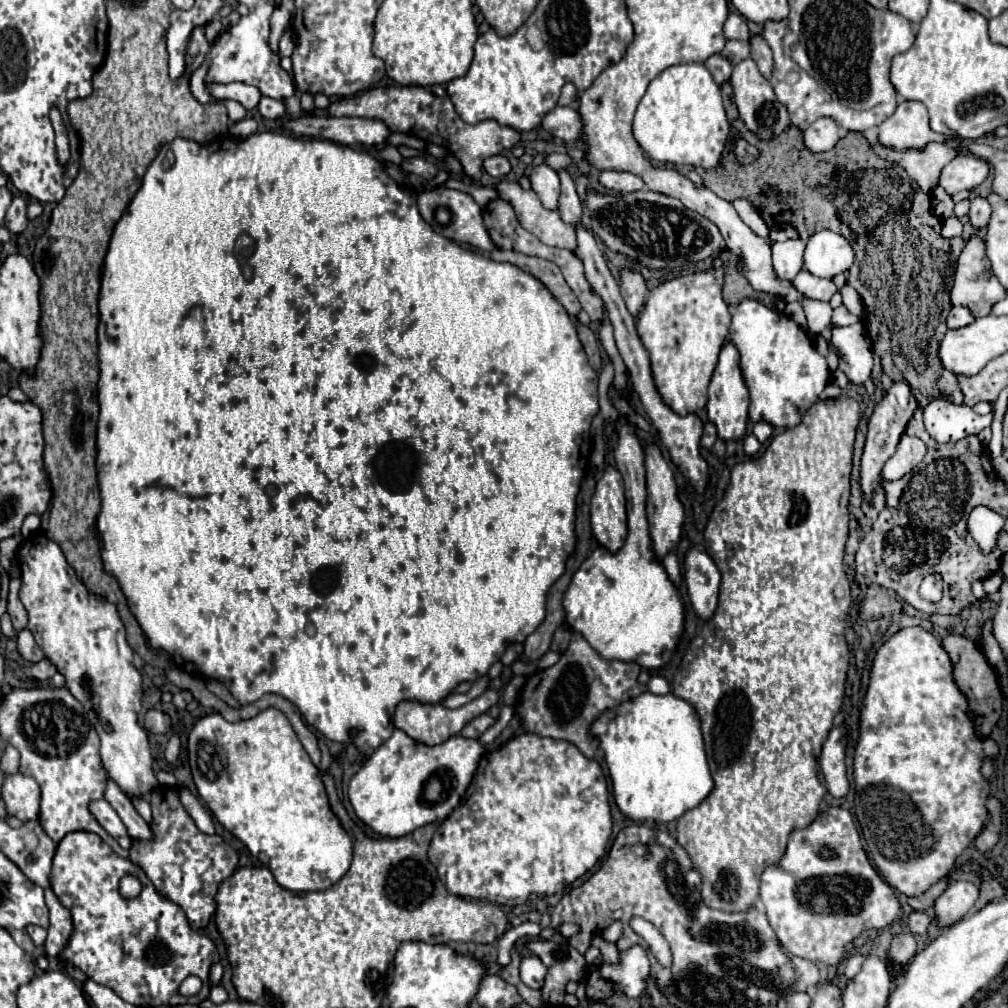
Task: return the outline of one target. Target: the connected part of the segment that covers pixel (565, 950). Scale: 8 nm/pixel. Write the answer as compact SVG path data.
M532 940L530 950L548 966L548 976L542 990L542 998L548 1004L562 1004L566 984L570 980L584 982L588 976L588 964L584 956L566 942L554 944L548 940Z

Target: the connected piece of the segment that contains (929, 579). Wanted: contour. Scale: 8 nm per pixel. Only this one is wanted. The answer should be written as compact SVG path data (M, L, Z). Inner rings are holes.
M934 572L934 574L928 574L924 576L922 584L920 584L920 596L926 600L926 602L938 602L942 598L942 574Z

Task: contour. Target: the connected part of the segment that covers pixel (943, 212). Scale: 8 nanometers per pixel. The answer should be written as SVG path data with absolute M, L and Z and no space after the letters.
M936 186L932 190L932 206L934 206L934 214L944 220L944 218L948 218L952 214L954 200L942 186Z

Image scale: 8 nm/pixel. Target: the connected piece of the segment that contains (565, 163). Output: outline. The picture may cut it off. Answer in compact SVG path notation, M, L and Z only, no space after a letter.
M548 154L546 158L546 164L554 170L560 170L560 168L568 168L572 166L572 158L568 154Z

